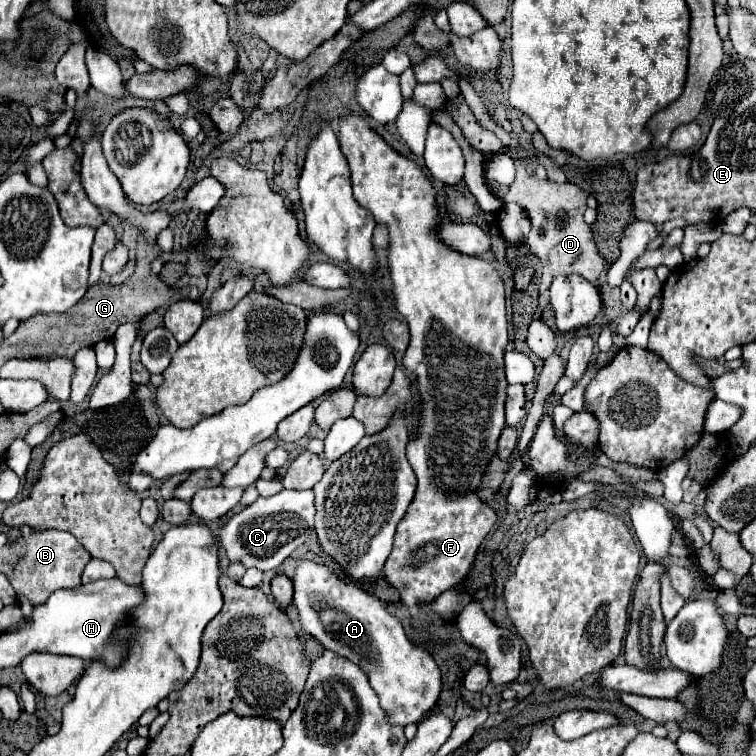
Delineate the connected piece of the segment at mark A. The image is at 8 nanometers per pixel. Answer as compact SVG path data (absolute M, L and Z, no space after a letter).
M301 561L299 567L295 569L293 575L293 607L297 609L297 617L301 627L323 645L323 649L329 649L333 653L339 653L343 657L347 657L349 661L353 661L355 665L359 665L367 677L371 687L375 689L375 693L381 699L381 707L389 713L389 719L395 725L409 725L409 723L417 723L421 719L423 713L427 713L439 699L439 691L441 691L441 671L437 667L437 663L433 661L433 657L411 645L401 621L391 615L383 605L383 601L375 595L369 595L367 591L363 591L361 587L357 587L353 581L339 577L337 573L333 573L331 569L327 569L321 563L315 561Z

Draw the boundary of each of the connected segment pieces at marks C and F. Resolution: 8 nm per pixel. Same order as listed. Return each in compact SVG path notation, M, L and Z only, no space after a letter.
M283 489L273 497L259 497L249 507L235 513L219 531L219 545L227 551L229 561L239 561L245 567L257 567L261 571L277 569L299 545L305 543L313 531L313 491Z
M349 111L345 115L339 117L339 143L341 143L341 151L349 163L349 173L351 173L351 185L353 185L353 195L357 199L357 203L361 207L365 207L367 211L373 213L373 219L377 225L385 225L387 227L387 233L389 233L389 275L391 275L391 281L393 281L393 297L395 297L395 307L397 311L405 317L409 329L411 329L411 343L405 351L405 357L403 357L403 365L415 373L417 377L417 391L419 391L419 397L421 397L421 425L417 429L417 435L413 439L409 439L407 443L407 459L417 475L417 493L415 493L415 499L413 503L409 505L405 517L401 519L399 527L397 527L397 533L395 533L395 543L393 543L393 551L391 555L387 557L385 561L385 577L387 581L397 587L397 591L401 593L401 601L411 609L411 617L413 617L413 623L417 625L423 625L423 627L431 627L433 631L439 633L439 639L447 641L447 629L445 629L445 623L441 619L437 619L435 615L431 613L425 613L421 611L417 605L421 601L431 601L435 599L439 593L455 587L457 583L461 583L471 565L473 565L473 559L475 559L475 553L481 545L481 541L485 539L485 535L489 533L489 529L495 525L497 521L497 515L491 507L487 507L475 493L475 489L481 485L481 473L485 471L489 459L495 455L495 449L497 449L497 439L505 427L505 387L507 387L507 381L505 381L505 371L503 371L503 351L505 351L505 345L509 341L509 321L507 321L507 311L505 311L505 289L503 289L503 279L501 275L493 269L491 263L487 261L481 261L479 257L471 257L471 255L463 255L463 253L457 253L455 249L449 249L449 245L445 245L435 233L433 229L437 225L441 225L441 209L439 209L439 195L431 183L431 179L423 173L423 169L399 155L393 147L387 145L387 141L375 131L369 127L369 123L365 121L365 117Z

